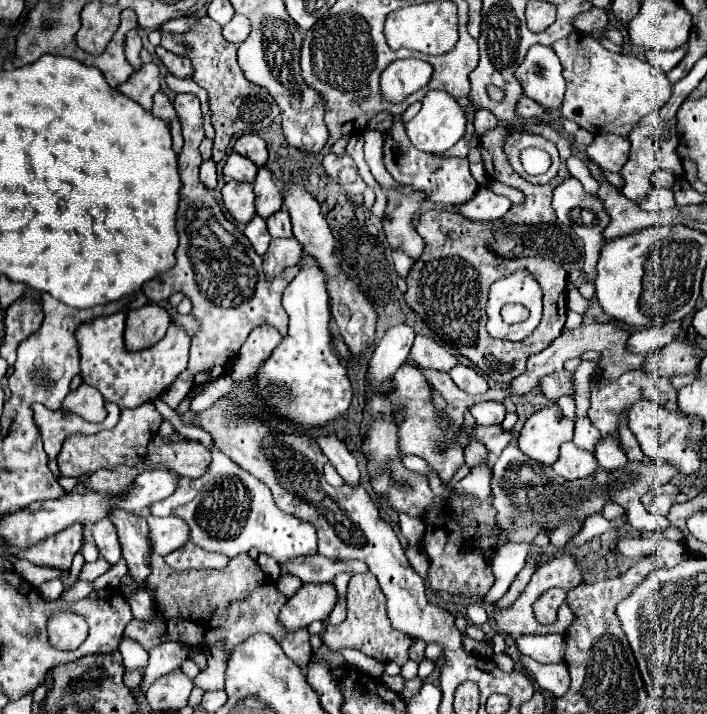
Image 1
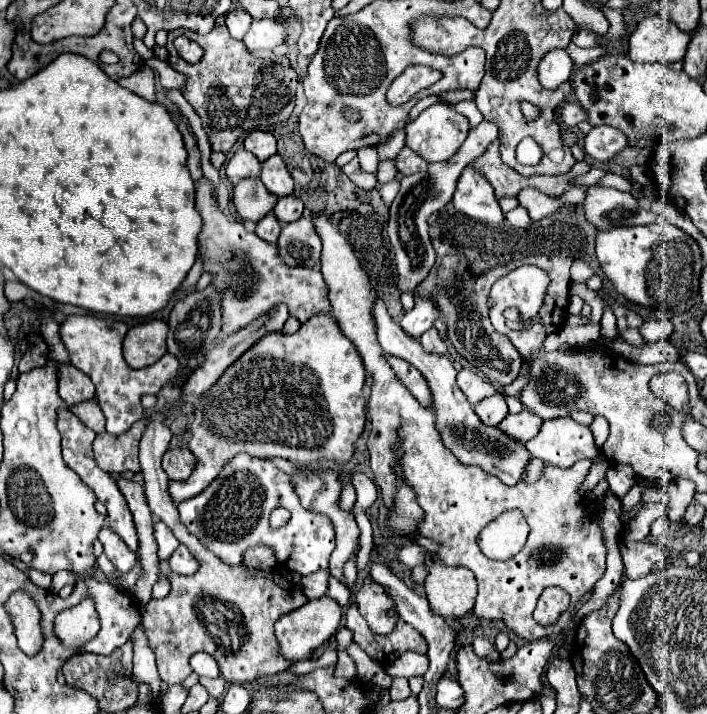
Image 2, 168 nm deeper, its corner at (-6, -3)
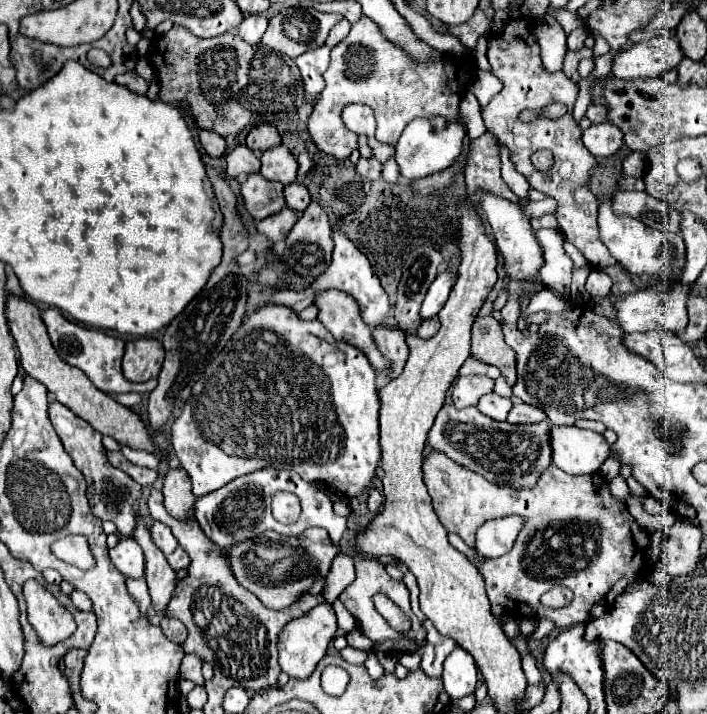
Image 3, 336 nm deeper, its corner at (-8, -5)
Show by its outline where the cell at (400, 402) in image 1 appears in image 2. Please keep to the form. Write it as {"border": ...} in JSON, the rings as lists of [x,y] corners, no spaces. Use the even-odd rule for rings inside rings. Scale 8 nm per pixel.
{"border":[[[523,409],[523,411],[517,413],[517,415],[511,415],[511,413],[509,413],[509,415],[499,423],[499,427],[501,427],[501,431],[505,431],[509,437],[519,439],[521,443],[527,443],[529,439],[533,439],[533,437],[537,435],[537,431],[541,429],[541,423],[543,423],[543,419],[541,419],[539,415]]]}

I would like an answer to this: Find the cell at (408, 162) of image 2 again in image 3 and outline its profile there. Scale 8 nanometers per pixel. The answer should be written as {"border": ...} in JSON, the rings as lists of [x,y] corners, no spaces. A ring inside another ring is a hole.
{"border":[[[373,137],[369,139],[369,147],[373,149],[373,153],[375,153],[375,159],[379,161],[379,163],[385,163],[385,161],[389,161],[389,159],[393,159],[395,155],[393,155],[393,147],[391,145],[383,145],[383,143],[379,143],[379,141],[375,141]]]}

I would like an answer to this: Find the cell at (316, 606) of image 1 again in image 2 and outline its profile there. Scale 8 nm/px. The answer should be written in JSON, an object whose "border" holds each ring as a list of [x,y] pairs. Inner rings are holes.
{"border":[[[323,595],[321,599],[313,599],[313,601],[305,603],[303,607],[299,607],[293,613],[283,615],[275,623],[275,637],[279,643],[281,657],[287,663],[299,663],[299,661],[311,659],[315,649],[321,647],[325,641],[329,641],[337,633],[337,629],[341,625],[341,617],[343,617],[343,609],[337,603],[333,603],[333,599],[329,599],[327,595]]]}

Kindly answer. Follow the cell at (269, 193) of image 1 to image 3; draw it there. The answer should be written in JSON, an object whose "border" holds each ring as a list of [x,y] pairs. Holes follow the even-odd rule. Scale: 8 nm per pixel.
{"border":[[[285,145],[273,147],[261,153],[261,171],[267,181],[279,181],[283,185],[291,185],[297,175],[297,161],[289,153]]]}

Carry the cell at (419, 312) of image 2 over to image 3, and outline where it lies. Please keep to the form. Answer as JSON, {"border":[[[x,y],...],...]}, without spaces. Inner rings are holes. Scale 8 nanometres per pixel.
{"border":[[[441,271],[437,275],[437,279],[433,281],[431,289],[427,291],[427,297],[425,297],[425,301],[421,305],[421,311],[419,311],[419,315],[421,315],[423,321],[433,319],[443,309],[453,283],[455,283],[455,275],[451,271]]]}

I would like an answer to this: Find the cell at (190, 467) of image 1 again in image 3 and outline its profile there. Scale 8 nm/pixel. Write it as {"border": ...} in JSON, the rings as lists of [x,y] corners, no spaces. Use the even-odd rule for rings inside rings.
{"border":[[[183,467],[167,471],[163,483],[163,495],[165,495],[165,507],[173,517],[177,519],[191,517],[195,497],[191,493],[189,475]]]}

